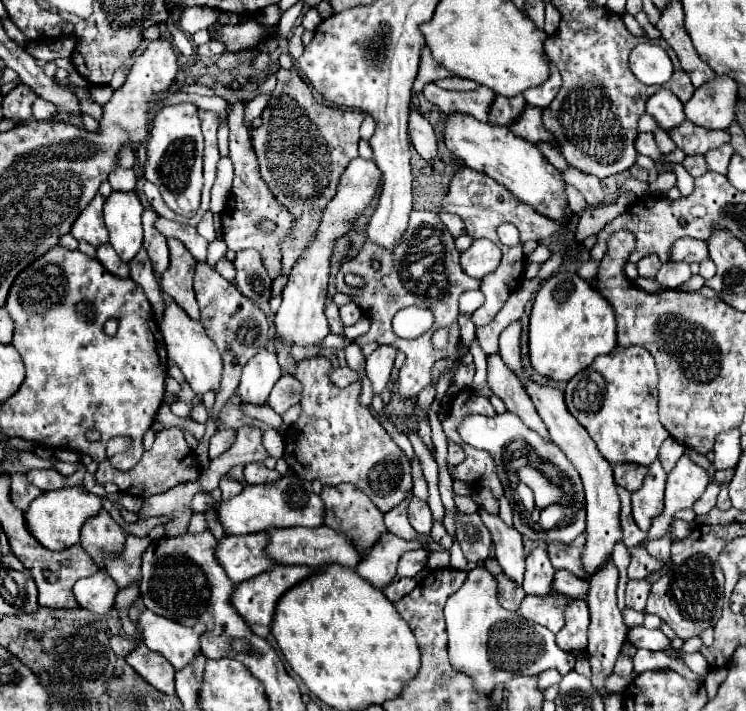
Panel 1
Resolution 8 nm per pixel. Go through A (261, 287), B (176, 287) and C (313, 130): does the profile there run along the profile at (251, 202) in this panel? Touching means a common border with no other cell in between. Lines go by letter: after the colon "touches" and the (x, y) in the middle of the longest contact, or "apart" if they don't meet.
A: touches (261, 259)
B: apart
C: touches (274, 199)

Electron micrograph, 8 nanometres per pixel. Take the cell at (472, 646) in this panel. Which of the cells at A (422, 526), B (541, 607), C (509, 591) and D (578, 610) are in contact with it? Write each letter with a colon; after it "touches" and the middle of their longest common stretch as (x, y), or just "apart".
A: apart
B: touches (535, 622)
C: touches (499, 601)
D: touches (559, 646)

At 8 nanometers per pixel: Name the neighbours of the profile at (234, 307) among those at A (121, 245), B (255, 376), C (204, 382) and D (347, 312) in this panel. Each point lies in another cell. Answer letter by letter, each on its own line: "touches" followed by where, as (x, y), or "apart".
A: apart
B: touches (247, 362)
C: touches (218, 351)
D: apart

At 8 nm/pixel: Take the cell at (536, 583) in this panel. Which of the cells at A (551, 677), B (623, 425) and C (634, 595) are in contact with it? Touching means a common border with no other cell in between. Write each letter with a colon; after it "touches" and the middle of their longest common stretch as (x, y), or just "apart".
A: apart
B: apart
C: apart

